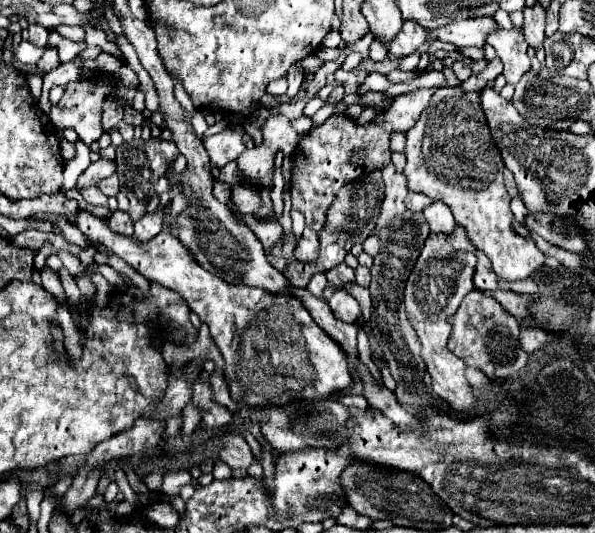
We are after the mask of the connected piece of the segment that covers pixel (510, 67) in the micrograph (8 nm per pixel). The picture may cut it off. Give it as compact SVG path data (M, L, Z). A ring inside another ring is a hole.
M501 29L499 33L491 33L487 39L489 45L495 47L499 59L503 61L503 77L507 79L509 85L517 85L523 73L531 69L531 59L527 55L527 43L523 41L523 33L519 29L505 31Z

